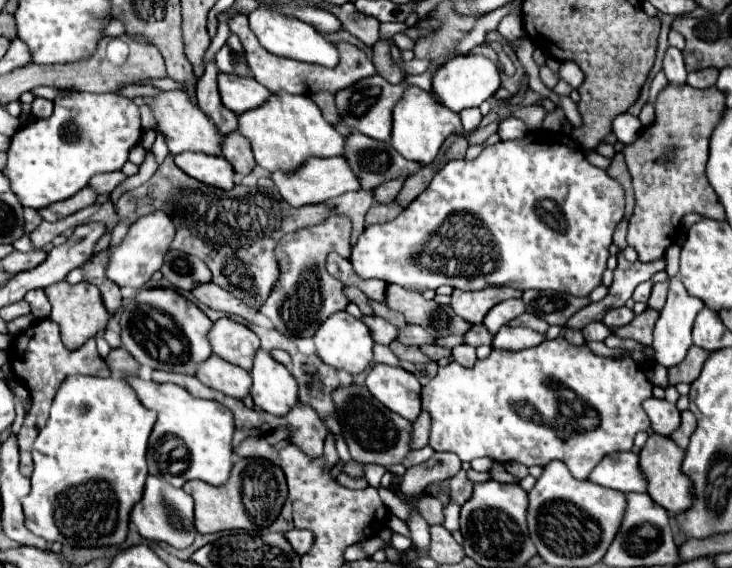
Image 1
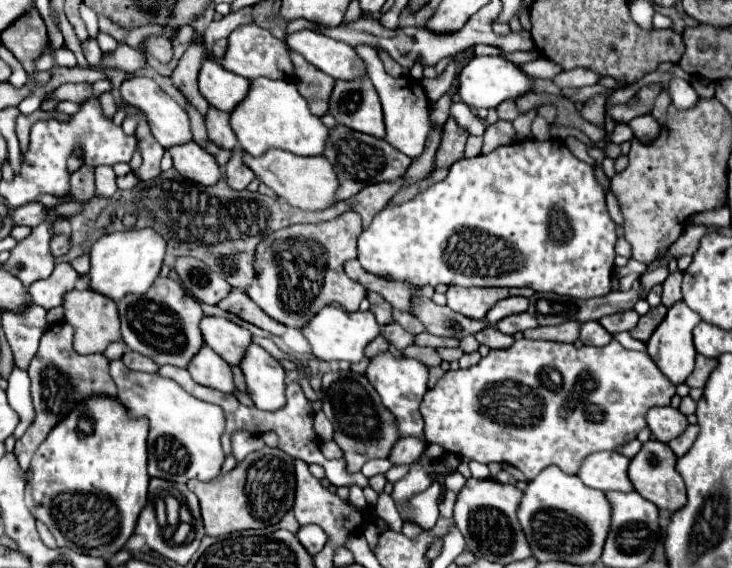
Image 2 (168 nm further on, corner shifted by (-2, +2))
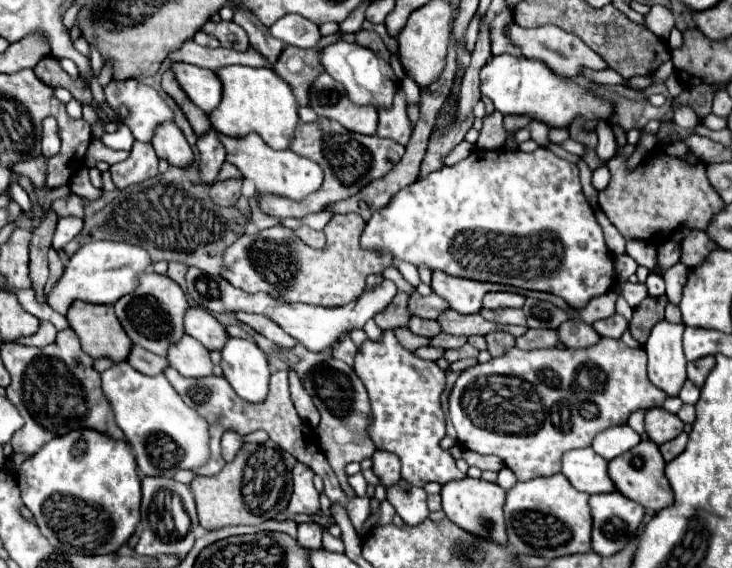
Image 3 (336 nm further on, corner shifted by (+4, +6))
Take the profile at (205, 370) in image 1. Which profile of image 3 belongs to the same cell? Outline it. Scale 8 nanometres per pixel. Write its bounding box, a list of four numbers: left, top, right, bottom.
[168,335,214,377]

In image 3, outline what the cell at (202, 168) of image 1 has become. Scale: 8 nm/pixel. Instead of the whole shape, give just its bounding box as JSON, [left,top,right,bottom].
[150,121,194,167]

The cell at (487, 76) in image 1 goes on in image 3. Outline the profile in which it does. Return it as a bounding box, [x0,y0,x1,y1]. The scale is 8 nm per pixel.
[480,55,614,131]

